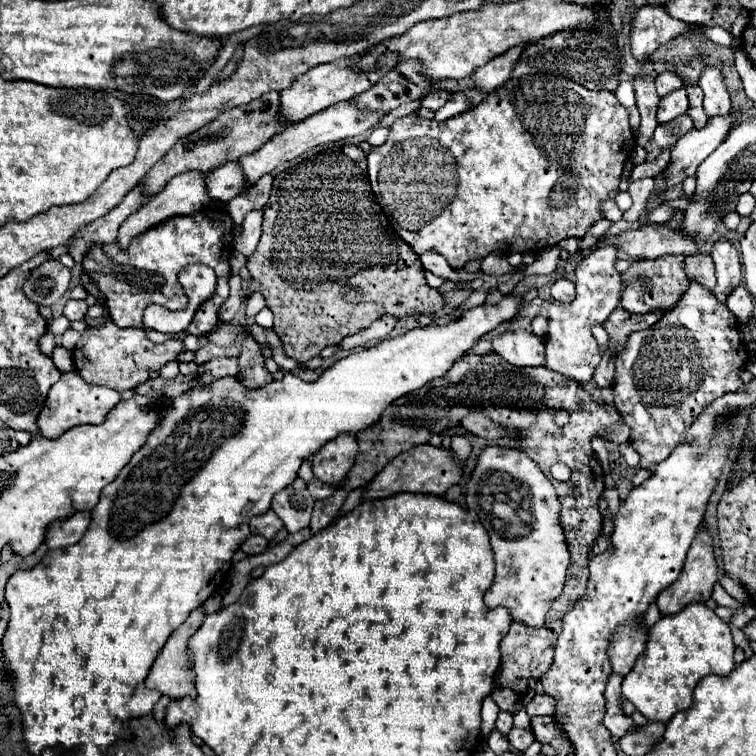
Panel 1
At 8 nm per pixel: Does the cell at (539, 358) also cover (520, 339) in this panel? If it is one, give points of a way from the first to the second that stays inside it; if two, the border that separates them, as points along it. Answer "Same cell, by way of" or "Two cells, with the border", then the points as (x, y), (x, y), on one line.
Same cell, by way of (537, 359)

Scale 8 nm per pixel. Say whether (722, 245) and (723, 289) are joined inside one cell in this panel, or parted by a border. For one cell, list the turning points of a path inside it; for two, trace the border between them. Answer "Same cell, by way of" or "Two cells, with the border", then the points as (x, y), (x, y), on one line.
Same cell, by way of (721, 267)

